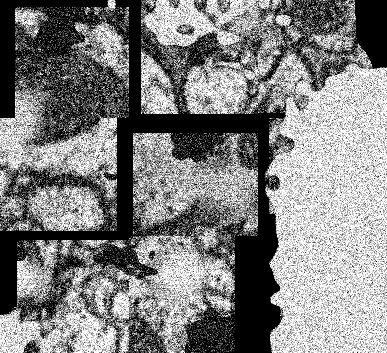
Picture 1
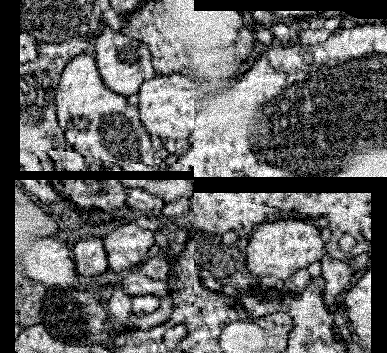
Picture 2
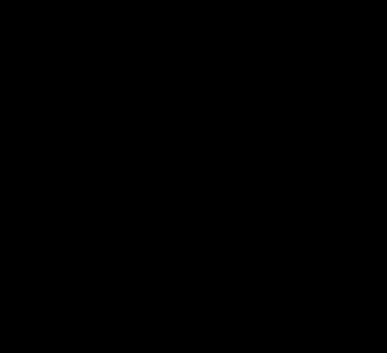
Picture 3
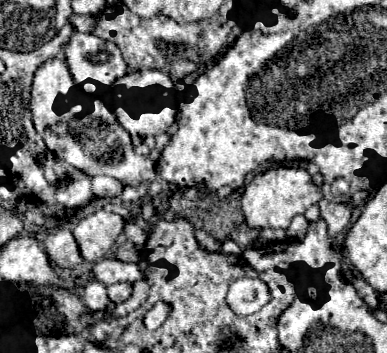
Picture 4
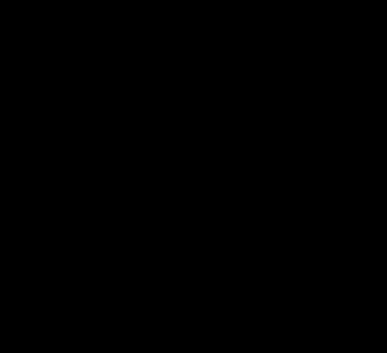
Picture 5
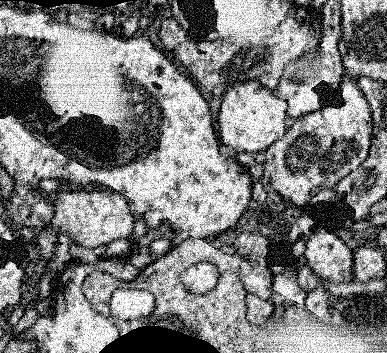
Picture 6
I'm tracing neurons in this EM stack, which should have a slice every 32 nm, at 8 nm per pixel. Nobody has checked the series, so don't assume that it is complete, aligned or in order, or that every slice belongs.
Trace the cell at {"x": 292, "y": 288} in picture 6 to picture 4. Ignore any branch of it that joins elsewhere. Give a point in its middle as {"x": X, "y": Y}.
{"x": 120, "y": 293}

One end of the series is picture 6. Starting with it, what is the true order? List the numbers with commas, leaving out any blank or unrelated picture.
6, 1, 2, 4

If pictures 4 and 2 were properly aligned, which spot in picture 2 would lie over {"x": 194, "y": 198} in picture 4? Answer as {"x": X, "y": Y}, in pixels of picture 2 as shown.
{"x": 199, "y": 236}

